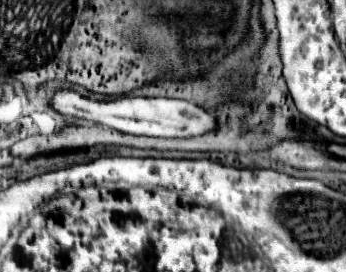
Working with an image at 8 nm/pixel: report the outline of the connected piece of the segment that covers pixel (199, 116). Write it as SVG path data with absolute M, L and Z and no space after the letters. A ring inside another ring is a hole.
M55 89L49 97L49 107L69 119L87 121L85 125L107 125L121 133L149 135L149 137L193 137L203 135L215 127L211 113L203 111L199 105L183 99L161 99L161 97L117 97L111 101L95 101L79 95L73 89Z

